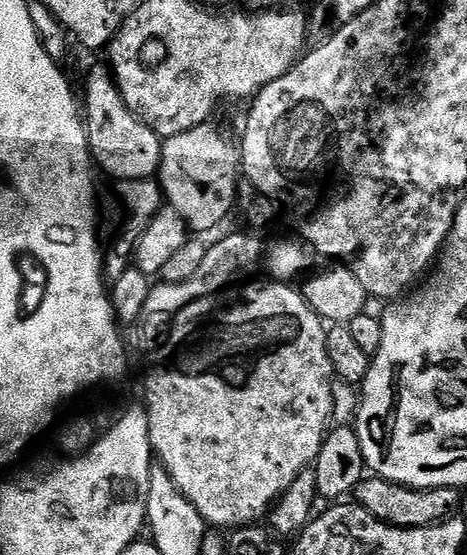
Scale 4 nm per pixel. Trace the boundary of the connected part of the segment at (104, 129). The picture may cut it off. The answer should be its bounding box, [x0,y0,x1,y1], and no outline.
[84,66,163,180]

